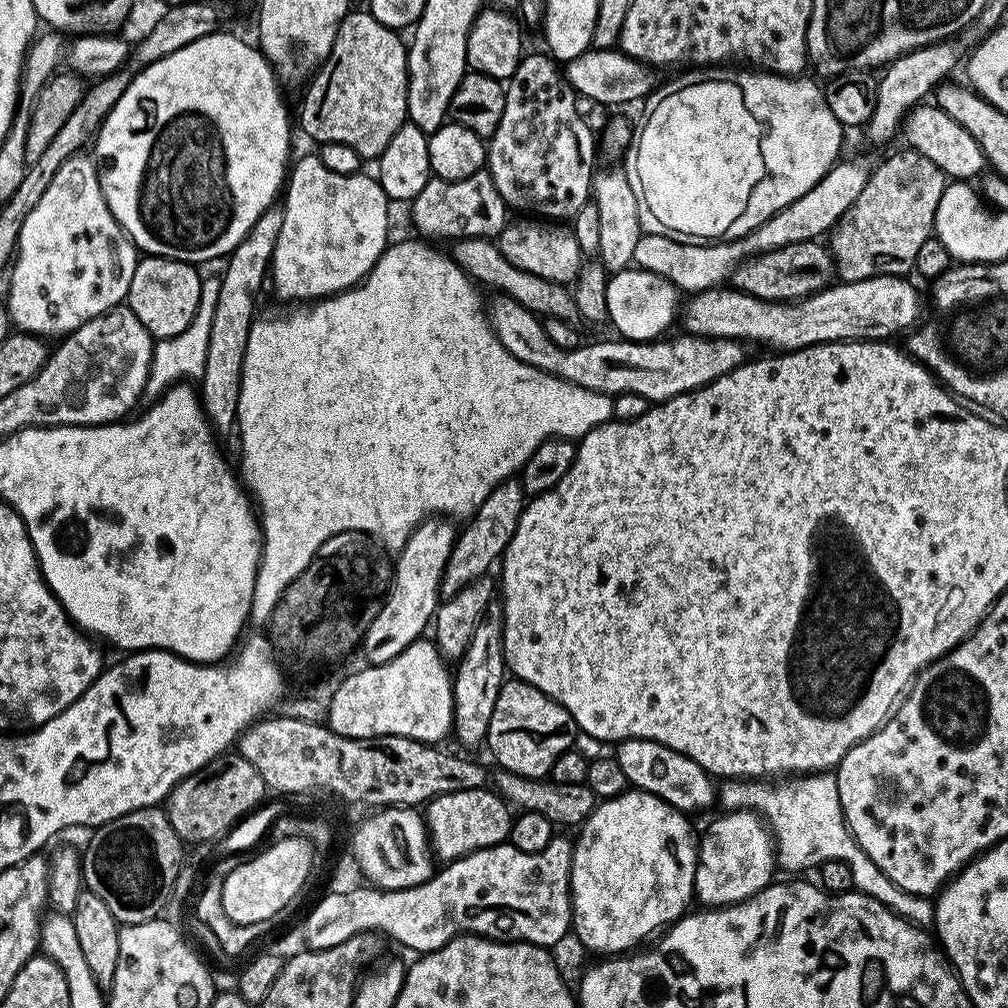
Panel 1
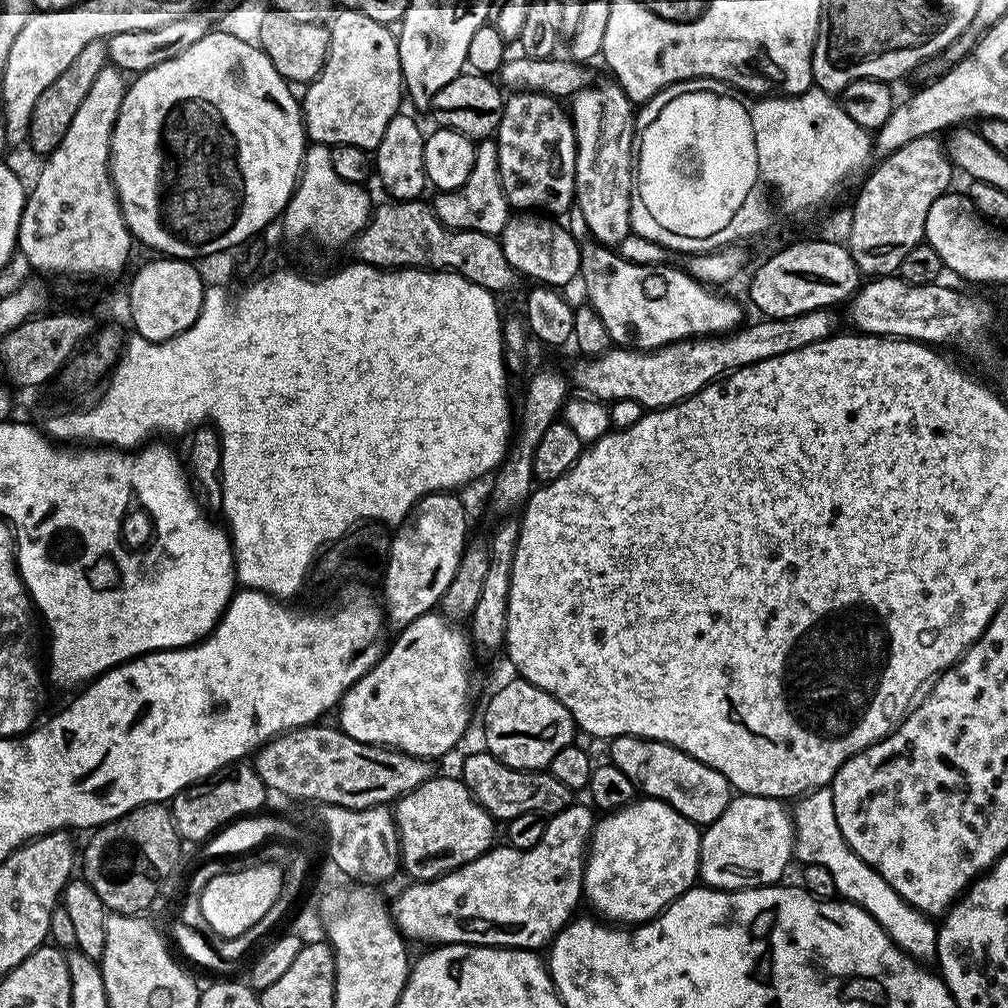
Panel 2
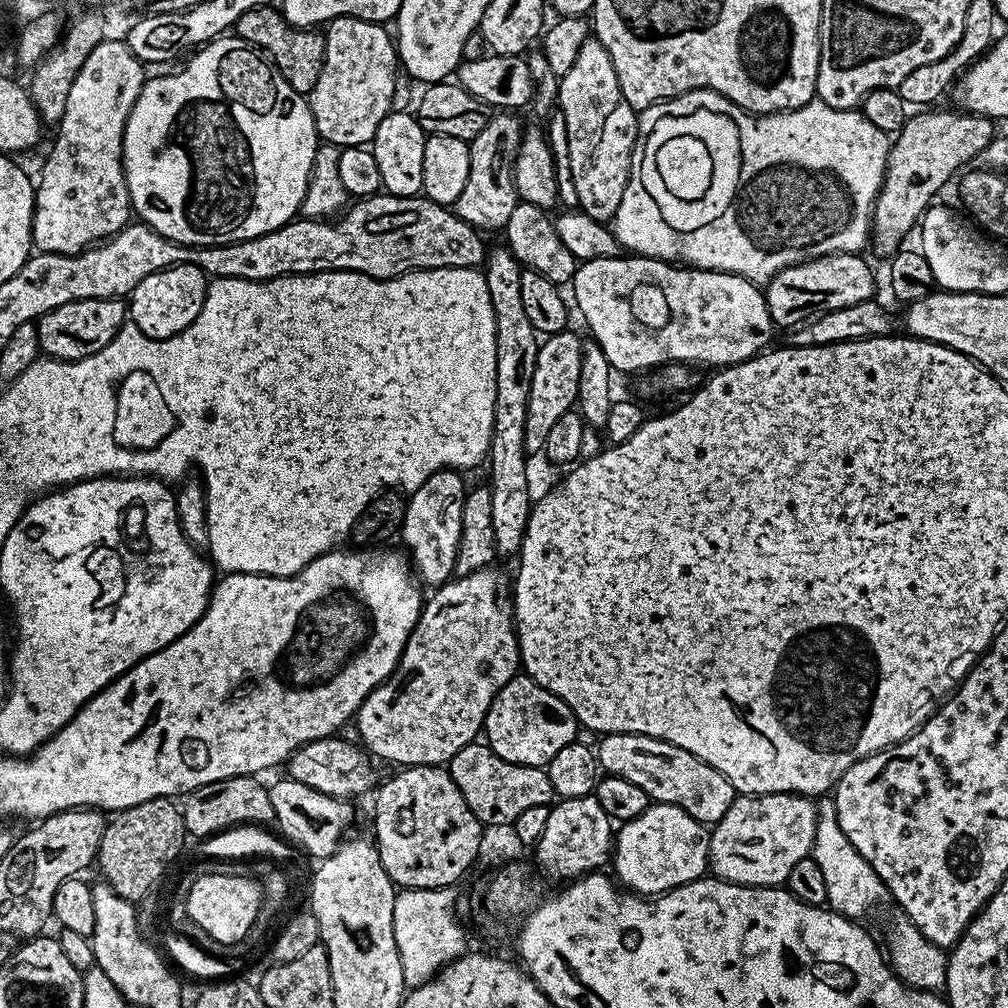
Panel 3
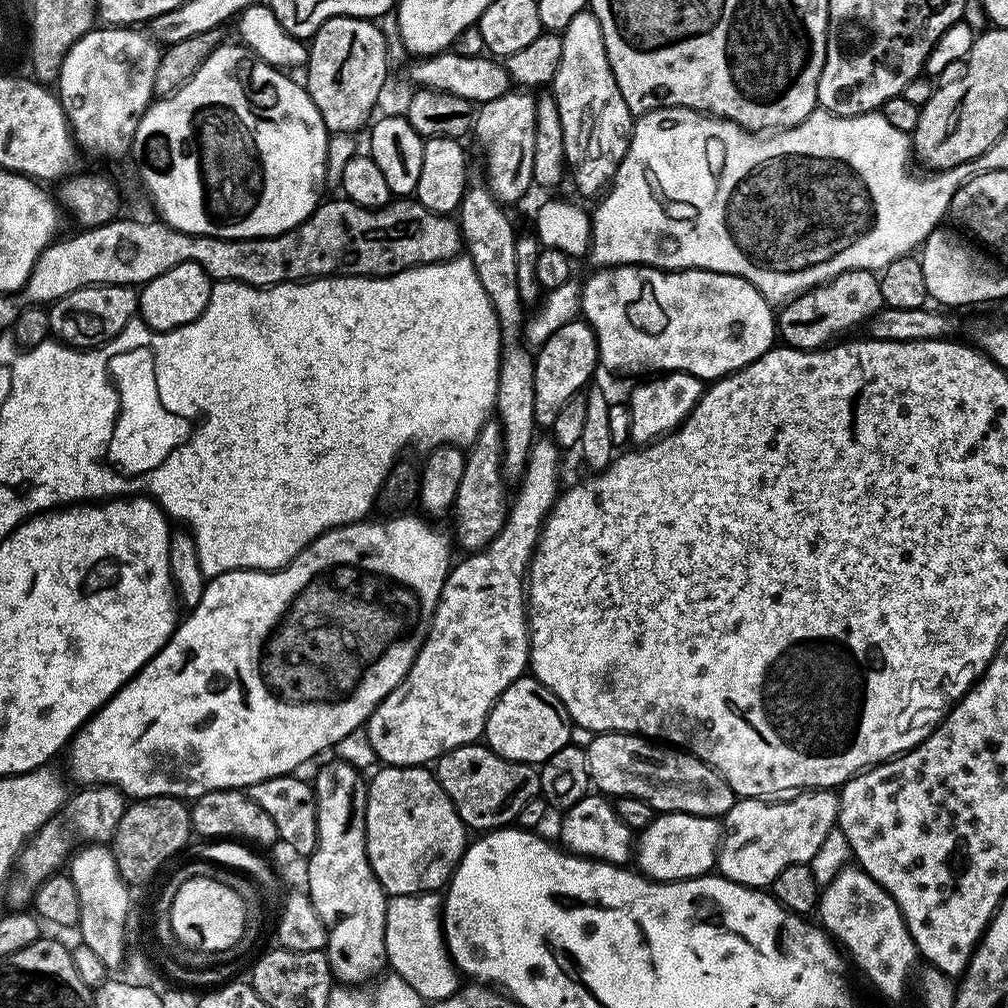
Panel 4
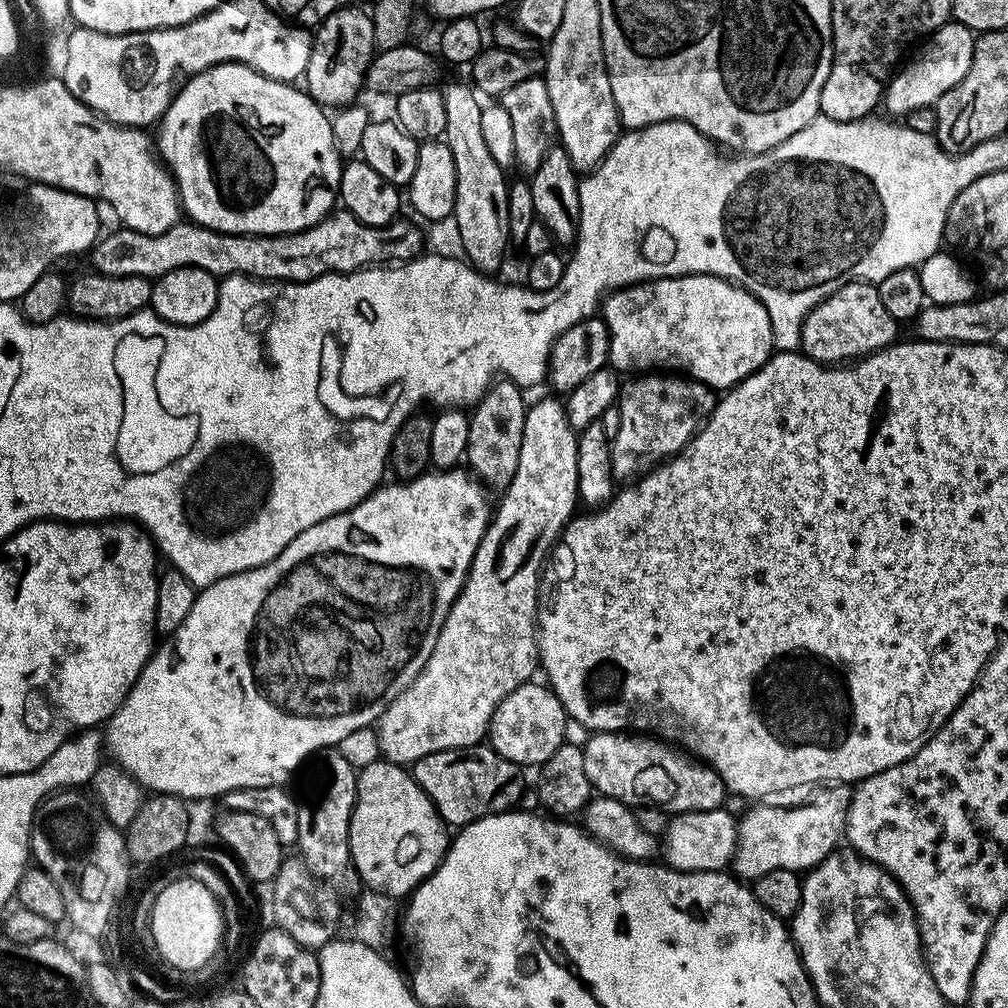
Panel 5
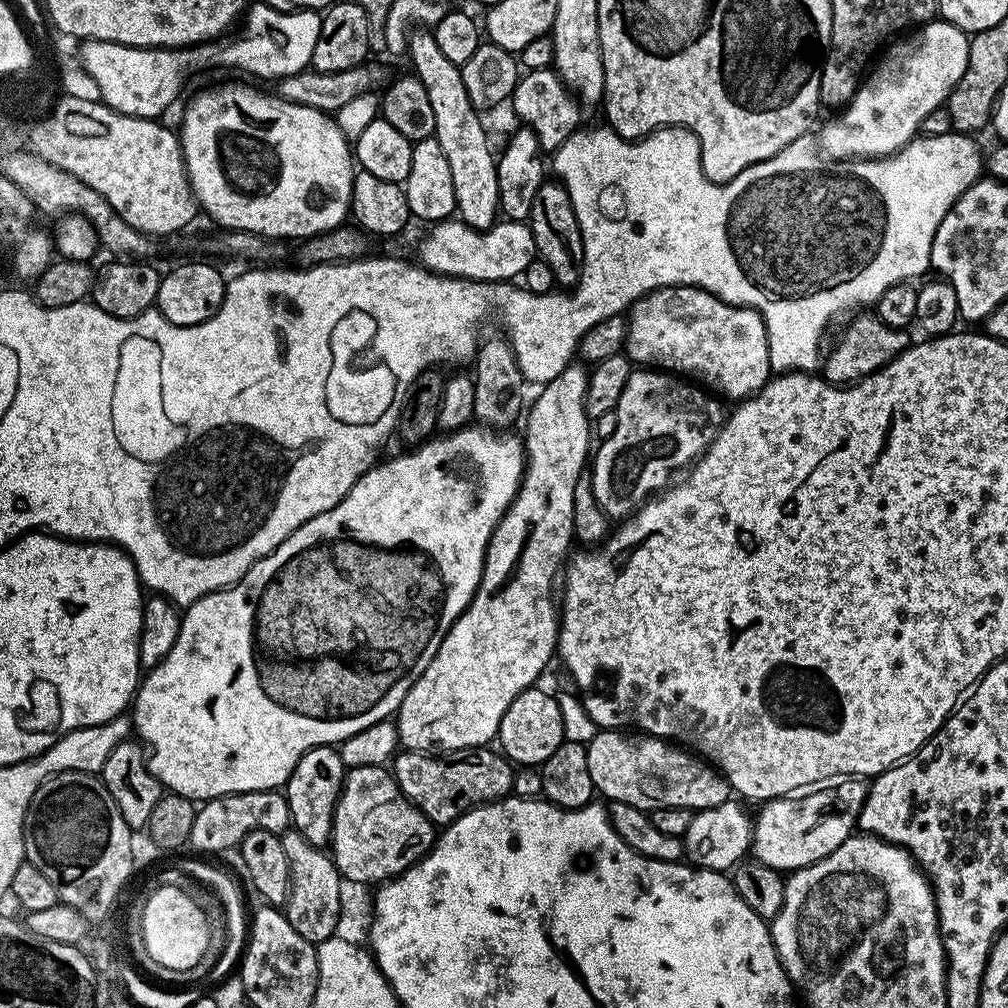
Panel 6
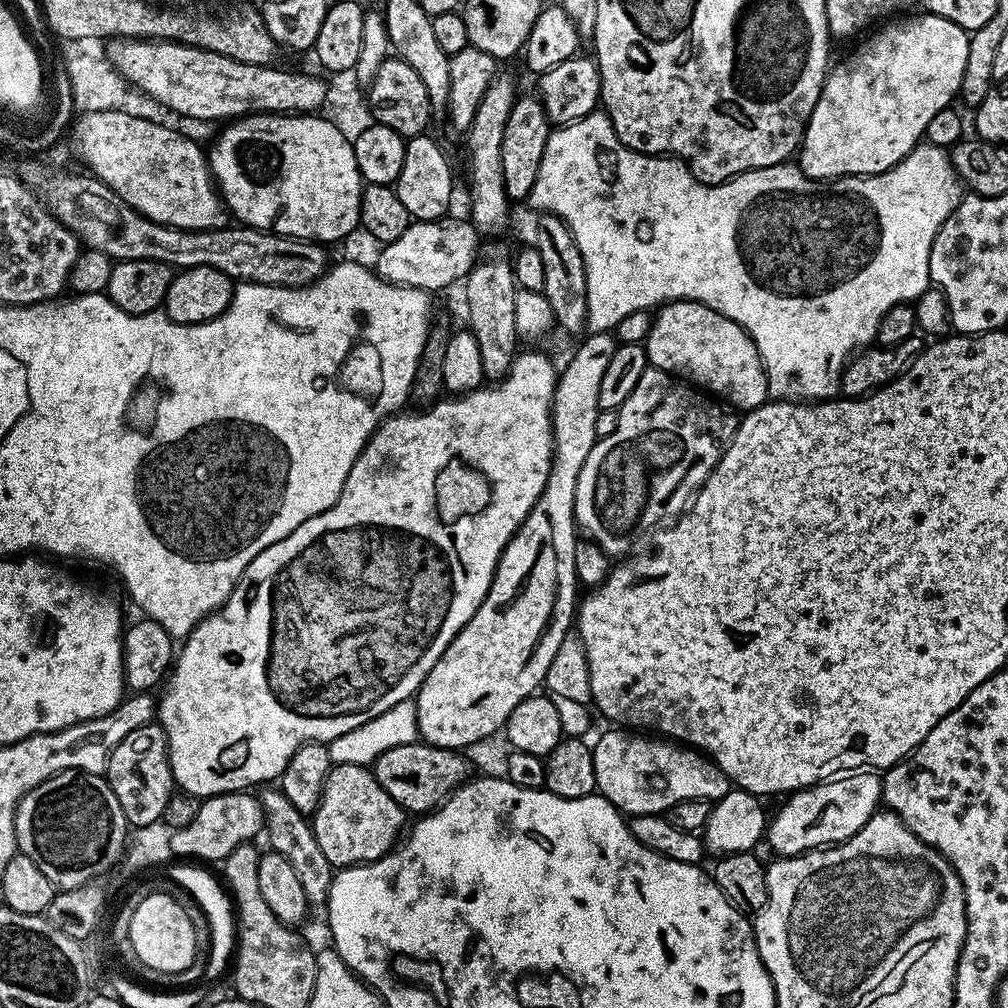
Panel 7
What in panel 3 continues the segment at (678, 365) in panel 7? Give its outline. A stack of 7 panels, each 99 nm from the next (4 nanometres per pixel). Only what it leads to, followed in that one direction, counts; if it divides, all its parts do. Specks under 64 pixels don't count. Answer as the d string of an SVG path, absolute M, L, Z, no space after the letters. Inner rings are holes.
M621 254L610 258L585 260L570 285L574 308L584 315L591 339L602 346L602 354L617 372L655 370L661 364L682 363L731 366L750 360L769 347L774 325L764 293L757 285L732 272L713 272L706 268L677 266L666 260L655 261L656 272L636 272L637 257Z

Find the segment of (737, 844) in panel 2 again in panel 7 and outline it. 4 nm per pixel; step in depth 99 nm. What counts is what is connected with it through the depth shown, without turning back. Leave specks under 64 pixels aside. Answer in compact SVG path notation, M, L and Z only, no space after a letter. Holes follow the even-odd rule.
M852 770L839 778L829 778L810 788L799 789L787 797L788 800L776 812L776 817L771 817L766 828L766 844L776 851L777 857L797 856L803 852L811 852L813 848L826 848L833 844L841 844L849 840L881 807L884 795L884 781L881 773L876 770Z

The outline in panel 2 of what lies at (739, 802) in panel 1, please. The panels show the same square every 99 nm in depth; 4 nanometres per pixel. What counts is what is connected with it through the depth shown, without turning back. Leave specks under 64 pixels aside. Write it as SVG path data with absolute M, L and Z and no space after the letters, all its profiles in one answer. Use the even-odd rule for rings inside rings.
M831 787L818 788L795 801L794 823L796 826L795 859L801 865L813 864L826 866L834 874L836 896L848 900L851 904L862 906L886 930L889 938L917 962L932 962L936 959L937 925L925 912L920 912L910 902L906 902L893 890L890 882L882 878L864 861L854 854L854 850L842 838L838 818L834 818L834 798Z

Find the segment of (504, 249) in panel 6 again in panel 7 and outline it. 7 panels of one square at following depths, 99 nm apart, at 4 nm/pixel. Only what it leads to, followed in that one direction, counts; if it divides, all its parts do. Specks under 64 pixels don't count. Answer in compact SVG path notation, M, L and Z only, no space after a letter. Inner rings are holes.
M450 217L409 223L401 238L379 249L376 264L374 263L376 274L394 284L427 292L442 290L454 282L463 281L477 263L478 246L482 238L471 221Z

